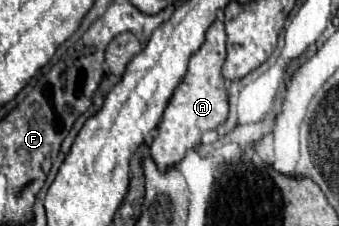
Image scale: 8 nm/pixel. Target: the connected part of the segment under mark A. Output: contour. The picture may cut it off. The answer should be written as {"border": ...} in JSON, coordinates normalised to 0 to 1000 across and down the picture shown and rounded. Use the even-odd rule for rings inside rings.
{"border":[[[634,88],[628,115],[611,142],[605,195],[575,230],[558,265],[558,310],[516,398],[510,434],[499,442],[499,469],[481,504],[481,531],[469,549],[469,593],[445,637],[445,699],[469,735],[469,752],[499,752],[504,735],[528,726],[558,664],[575,664],[575,646],[593,637],[593,593],[611,575],[634,575],[652,558],[676,513],[676,451],[670,451],[670,398],[664,398],[664,345],[652,327],[670,221],[670,150],[652,88]]]}

